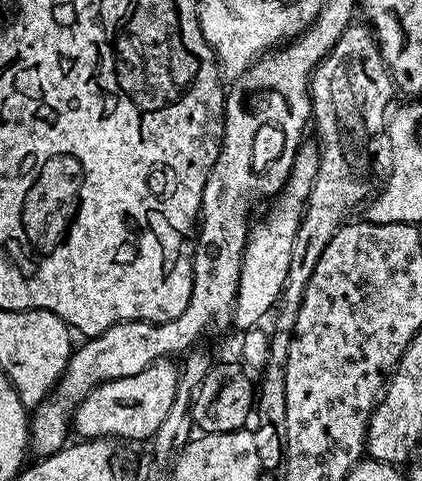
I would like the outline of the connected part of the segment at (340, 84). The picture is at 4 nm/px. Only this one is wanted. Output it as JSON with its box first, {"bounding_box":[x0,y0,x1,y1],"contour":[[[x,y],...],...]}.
{"bounding_box":[254,23,394,423],"contour":[[[353,23],[334,43],[334,47],[318,63],[312,73],[308,87],[312,96],[311,120],[316,121],[316,133],[320,147],[318,175],[314,175],[314,187],[310,187],[308,202],[298,227],[298,235],[294,235],[294,251],[290,251],[290,271],[286,271],[286,283],[280,292],[278,308],[275,310],[276,330],[270,333],[270,351],[268,363],[262,370],[264,378],[258,381],[258,392],[254,406],[254,421],[270,421],[270,423],[286,423],[286,359],[290,355],[290,339],[294,331],[294,323],[298,323],[298,311],[302,307],[302,299],[306,295],[306,283],[310,283],[310,275],[314,275],[314,267],[318,267],[318,259],[322,259],[322,251],[326,251],[326,243],[334,239],[334,235],[353,216],[356,208],[363,206],[373,196],[372,161],[368,158],[368,144],[376,132],[386,125],[388,104],[392,101],[394,86],[392,72],[382,59],[380,45],[376,35],[367,24]]]}

